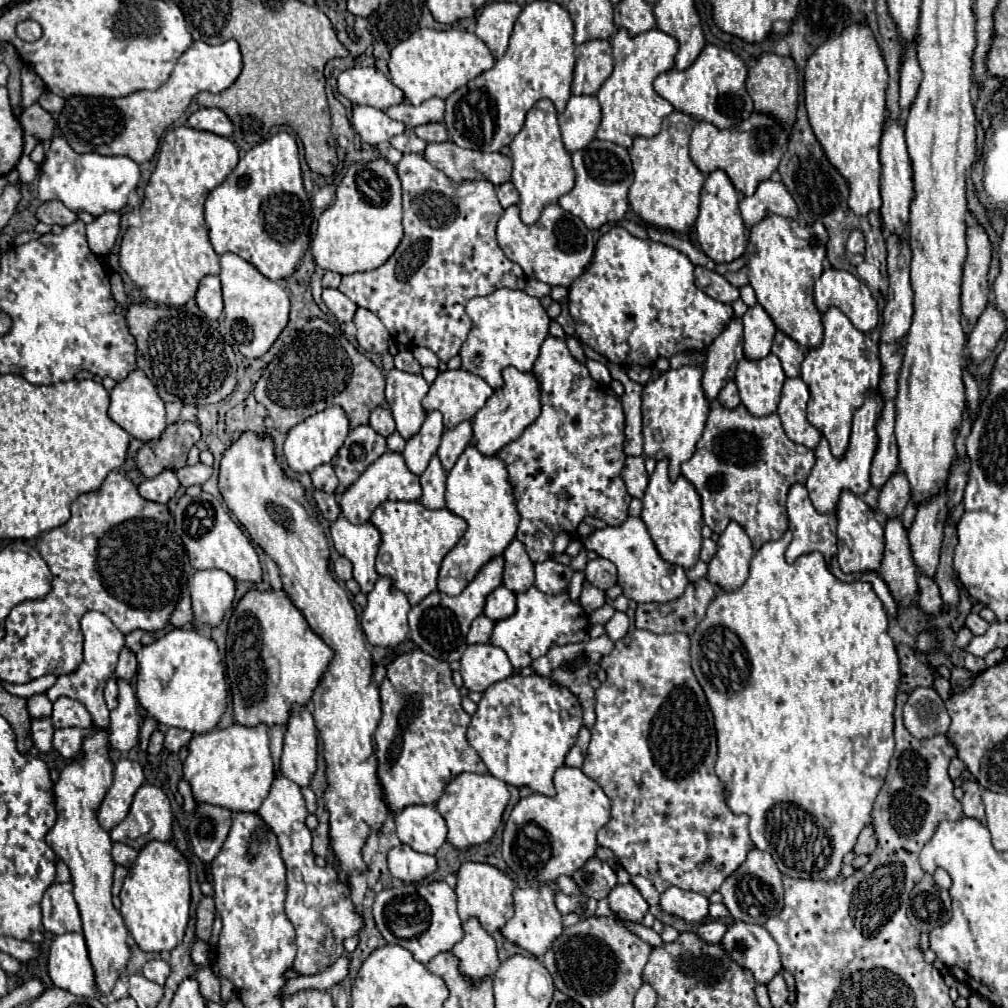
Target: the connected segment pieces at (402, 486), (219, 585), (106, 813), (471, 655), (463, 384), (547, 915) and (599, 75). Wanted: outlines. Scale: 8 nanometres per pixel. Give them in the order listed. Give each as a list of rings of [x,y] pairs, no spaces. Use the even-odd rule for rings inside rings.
[[[385,452],[379,460],[375,460],[361,476],[359,480],[349,486],[341,500],[339,500],[339,506],[341,506],[341,514],[351,522],[351,524],[365,524],[373,510],[387,502],[387,500],[393,500],[393,502],[417,502],[421,498],[421,486],[419,486],[419,478],[413,476],[413,472],[409,472],[409,468],[405,466],[405,460],[401,454],[395,454],[395,452]]]
[[[201,570],[195,572],[195,576],[189,580],[189,592],[191,592],[191,608],[195,618],[195,630],[203,628],[217,628],[223,622],[223,616],[233,606],[235,598],[235,580],[221,570]]]
[[[119,760],[115,764],[113,786],[105,794],[105,798],[99,806],[99,812],[97,812],[97,820],[99,820],[101,828],[111,830],[115,824],[119,824],[127,816],[129,806],[133,802],[133,794],[143,784],[143,780],[145,780],[145,776],[143,776],[139,762]]]
[[[471,644],[461,658],[461,676],[465,688],[485,692],[491,684],[513,674],[505,652],[491,644]]]
[[[445,370],[445,372],[439,372],[435,382],[431,384],[427,396],[423,398],[423,408],[425,412],[439,410],[443,414],[445,430],[453,430],[457,424],[471,420],[485,406],[491,394],[493,394],[493,388],[479,376],[473,376],[471,372],[465,372],[465,370]]]
[[[541,886],[541,888],[517,888],[513,892],[513,904],[515,904],[515,914],[513,918],[501,928],[501,934],[505,940],[509,940],[511,944],[527,950],[533,956],[543,956],[553,942],[557,940],[557,936],[561,936],[563,932],[563,924],[561,924],[561,914],[555,908],[553,902],[553,892],[549,886]]]
[[[589,40],[575,48],[577,64],[573,72],[571,92],[575,96],[595,96],[601,84],[613,72],[613,56],[609,40]]]

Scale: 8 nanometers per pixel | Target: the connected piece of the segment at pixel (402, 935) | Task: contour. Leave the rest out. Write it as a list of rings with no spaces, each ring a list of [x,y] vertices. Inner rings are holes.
[[[445,882],[405,884],[399,888],[381,890],[375,896],[373,916],[377,930],[389,944],[407,948],[423,964],[441,952],[449,952],[463,938],[461,920],[457,916],[457,896]]]

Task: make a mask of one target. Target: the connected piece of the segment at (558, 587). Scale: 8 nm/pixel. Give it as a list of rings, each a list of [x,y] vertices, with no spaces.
[[[545,560],[535,564],[535,588],[543,594],[561,594],[573,576],[573,568],[559,564],[555,560]]]

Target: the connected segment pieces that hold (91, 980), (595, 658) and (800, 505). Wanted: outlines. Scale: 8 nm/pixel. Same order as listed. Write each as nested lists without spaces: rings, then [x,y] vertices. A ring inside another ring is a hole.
[[[63,934],[63,936],[55,936],[51,948],[49,948],[49,956],[47,956],[47,970],[49,970],[49,976],[53,980],[53,984],[61,990],[67,990],[75,996],[89,996],[89,998],[97,998],[101,1004],[109,1004],[117,998],[123,998],[127,996],[127,984],[119,978],[113,986],[113,990],[109,994],[103,994],[97,984],[95,984],[95,972],[93,972],[93,964],[89,960],[89,952],[87,952],[87,946],[85,946],[85,938],[83,934]]]
[[[601,634],[599,638],[595,640],[587,640],[587,642],[579,642],[579,644],[553,644],[549,648],[549,652],[541,658],[537,658],[531,666],[537,674],[541,676],[549,676],[553,678],[557,684],[565,684],[581,702],[581,708],[583,708],[583,724],[587,728],[593,728],[595,724],[595,690],[593,686],[589,684],[589,674],[591,674],[591,666],[601,662],[603,656],[611,654],[615,648],[615,642],[607,636],[607,634]]]
[[[793,484],[787,496],[787,518],[789,518],[789,530],[793,534],[793,542],[789,544],[785,552],[785,560],[793,564],[803,554],[821,552],[825,556],[827,568],[831,570],[831,558],[837,554],[837,516],[835,514],[817,514],[807,496],[807,488],[803,484]]]

